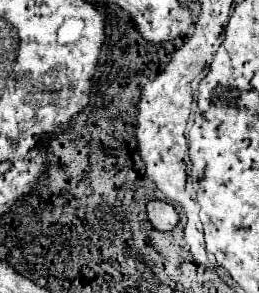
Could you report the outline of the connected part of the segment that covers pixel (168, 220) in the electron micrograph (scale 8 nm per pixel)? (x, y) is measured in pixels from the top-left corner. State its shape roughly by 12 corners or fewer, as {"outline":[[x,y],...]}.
{"outline":[[151,200],[147,218],[155,230],[173,230],[179,214],[169,202]]}

